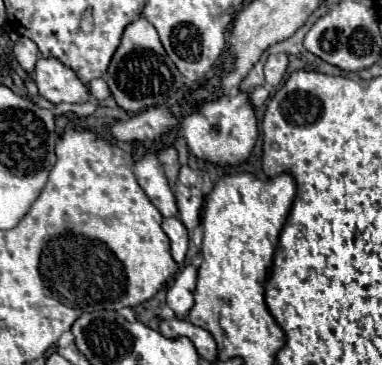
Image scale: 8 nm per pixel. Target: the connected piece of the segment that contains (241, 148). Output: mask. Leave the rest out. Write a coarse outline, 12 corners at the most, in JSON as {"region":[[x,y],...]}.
{"region":[[248,95],[202,103],[182,121],[188,149],[246,161],[258,137]]}

